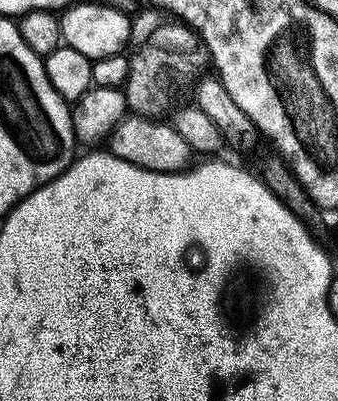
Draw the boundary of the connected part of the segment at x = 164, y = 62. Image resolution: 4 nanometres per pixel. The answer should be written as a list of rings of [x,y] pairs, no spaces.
[[[161,18],[144,34],[139,44],[141,52],[133,51],[130,53],[129,77],[123,89],[125,94],[125,103],[130,113],[146,118],[164,117],[164,112],[173,104],[173,99],[177,96],[177,88],[192,89],[194,85],[202,79],[201,71],[210,67],[209,51],[205,49],[205,44],[200,36],[189,27],[188,24],[182,24],[173,18]]]

